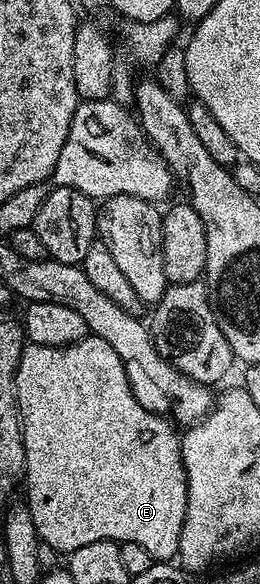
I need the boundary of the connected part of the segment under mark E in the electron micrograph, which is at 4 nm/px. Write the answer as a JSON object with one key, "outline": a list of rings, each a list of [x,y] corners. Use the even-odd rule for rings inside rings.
{"outline":[[[89,334],[88,338],[80,339],[68,347],[47,347],[32,343],[25,346],[20,354],[20,364],[16,369],[16,400],[20,406],[20,424],[24,430],[24,473],[23,478],[28,479],[28,499],[26,506],[32,514],[34,529],[37,530],[39,542],[45,548],[53,547],[56,551],[67,553],[74,549],[82,549],[82,545],[90,545],[90,541],[113,539],[118,544],[133,543],[141,547],[156,561],[172,561],[180,554],[180,538],[182,537],[182,521],[186,517],[188,504],[188,482],[186,469],[182,461],[180,448],[181,436],[177,428],[165,416],[155,415],[146,410],[134,397],[130,389],[130,381],[126,377],[126,369],[122,365],[122,357],[106,345],[96,335]]]}

